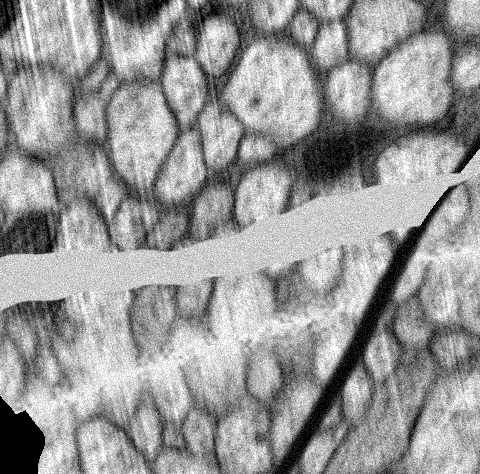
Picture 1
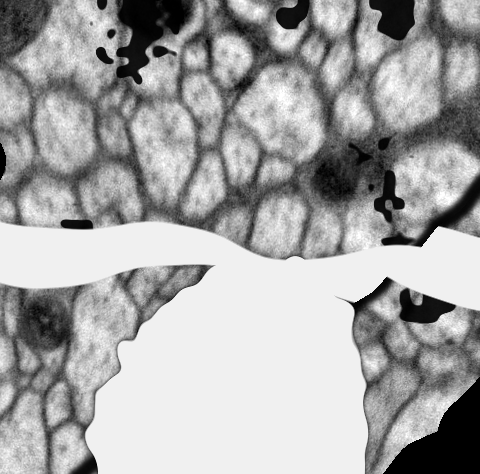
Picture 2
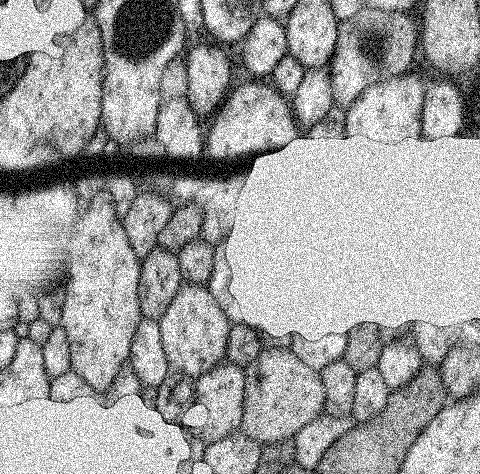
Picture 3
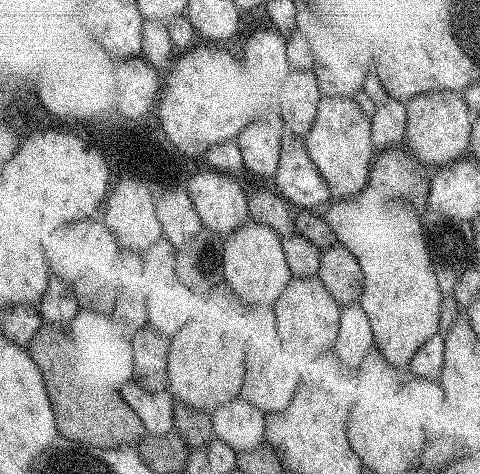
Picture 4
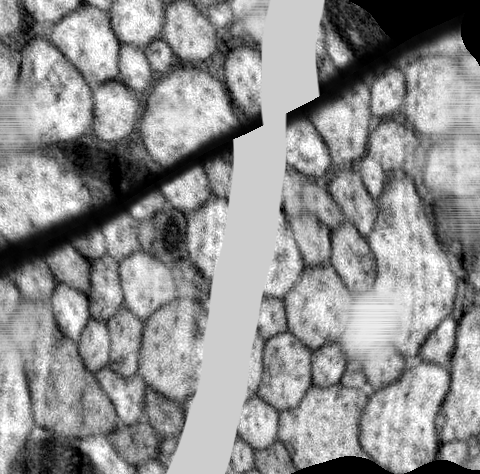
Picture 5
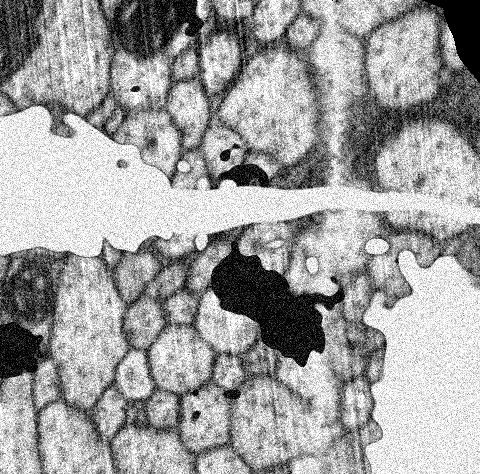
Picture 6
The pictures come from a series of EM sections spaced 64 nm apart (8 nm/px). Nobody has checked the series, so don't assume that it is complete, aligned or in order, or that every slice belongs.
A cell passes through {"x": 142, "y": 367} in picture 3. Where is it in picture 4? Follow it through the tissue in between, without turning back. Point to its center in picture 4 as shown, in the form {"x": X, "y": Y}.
{"x": 354, "y": 339}

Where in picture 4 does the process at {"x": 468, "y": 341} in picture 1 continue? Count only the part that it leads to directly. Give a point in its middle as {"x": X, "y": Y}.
{"x": 19, "y": 322}

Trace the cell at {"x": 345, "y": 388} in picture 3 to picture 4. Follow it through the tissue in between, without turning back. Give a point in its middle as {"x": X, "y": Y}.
{"x": 150, "y": 348}

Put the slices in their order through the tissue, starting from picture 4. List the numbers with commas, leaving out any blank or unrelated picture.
4, 5, 1, 6, 2, 3

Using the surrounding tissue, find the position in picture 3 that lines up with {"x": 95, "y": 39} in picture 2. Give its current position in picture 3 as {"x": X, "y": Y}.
{"x": 76, "y": 79}

